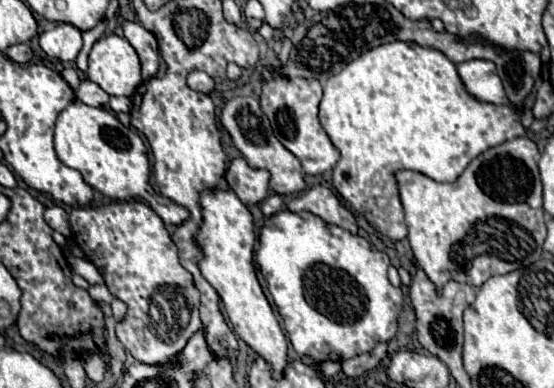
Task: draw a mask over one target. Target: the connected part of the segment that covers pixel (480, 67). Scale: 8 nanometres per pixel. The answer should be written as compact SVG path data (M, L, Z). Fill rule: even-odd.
M468 60L458 64L458 74L466 86L466 90L490 104L508 104L508 96L504 96L504 86L500 84L500 76L496 74L496 66L490 60Z

